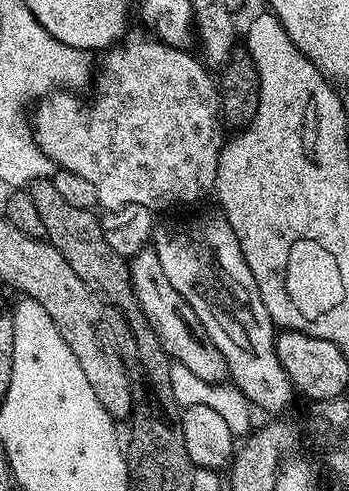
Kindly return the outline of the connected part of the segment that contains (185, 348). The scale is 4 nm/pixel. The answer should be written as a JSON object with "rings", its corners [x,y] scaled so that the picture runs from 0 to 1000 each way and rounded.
{"rings":[[[415,507],[395,513],[372,527],[372,564],[384,605],[395,605],[395,621],[407,621],[407,637],[418,654],[441,670],[464,711],[479,719],[496,741],[544,752],[556,768],[567,768],[593,780],[639,780],[656,770],[648,727],[625,719],[613,695],[579,670],[579,654],[567,654],[567,637],[533,621],[533,605],[487,580],[464,538],[453,534],[453,515],[441,507]]]}

